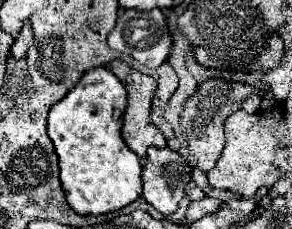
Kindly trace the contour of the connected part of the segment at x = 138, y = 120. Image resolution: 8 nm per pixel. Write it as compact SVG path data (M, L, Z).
M113 61L109 65L109 69L119 77L119 81L125 85L127 89L127 109L125 109L125 115L123 115L123 127L121 127L121 133L123 133L123 139L125 143L139 155L139 157L145 157L147 155L147 149L151 145L155 147L165 147L167 141L163 137L163 133L151 123L151 103L153 103L153 95L157 91L157 83L153 77L147 77L135 69L131 69L125 61Z

